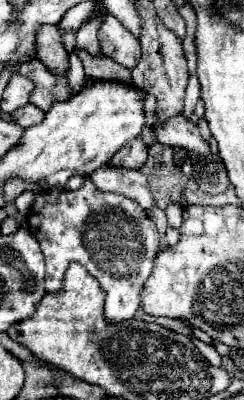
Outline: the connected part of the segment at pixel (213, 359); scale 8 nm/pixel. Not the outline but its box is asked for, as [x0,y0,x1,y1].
[190,334,221,366]

